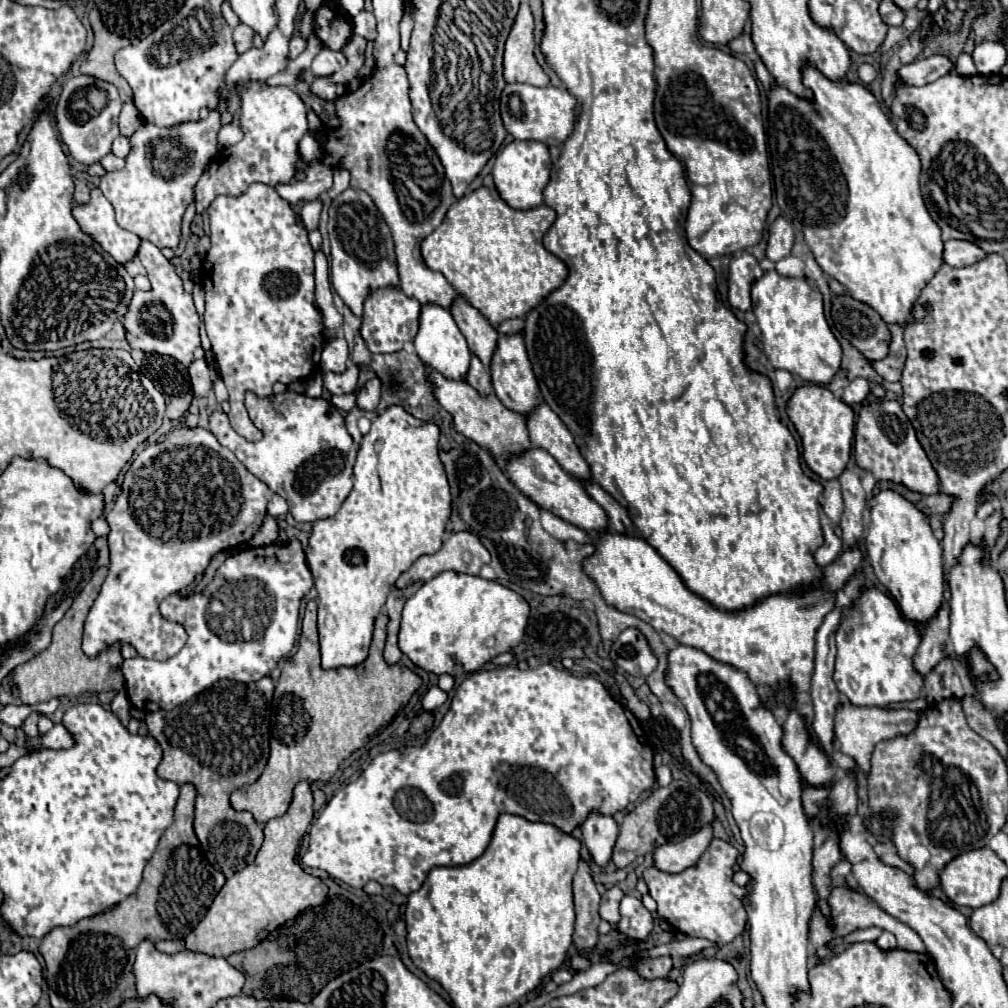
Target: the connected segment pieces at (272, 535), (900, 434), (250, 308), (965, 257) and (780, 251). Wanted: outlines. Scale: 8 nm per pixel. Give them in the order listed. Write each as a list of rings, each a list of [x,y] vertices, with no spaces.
[[[267,515],[261,529],[253,535],[253,539],[249,543],[251,543],[251,547],[263,547],[263,545],[271,545],[275,541],[277,541],[277,523],[275,523],[275,519],[271,519]]]
[[[895,399],[865,403],[861,407],[855,425],[855,463],[869,471],[877,481],[893,481],[921,495],[941,493],[937,471],[921,447],[911,421],[903,413],[901,403]]]
[[[251,185],[241,197],[217,197],[211,207],[211,249],[203,261],[201,281],[205,289],[205,329],[211,339],[219,375],[229,391],[229,421],[231,427],[249,441],[259,441],[261,431],[251,423],[243,405],[245,391],[255,391],[259,397],[273,393],[273,383],[293,383],[307,377],[315,369],[315,341],[323,341],[321,313],[315,307],[313,279],[313,249],[307,241],[307,231],[297,225],[293,207],[269,185]]]
[[[945,241],[945,249],[943,249],[943,259],[949,265],[955,267],[965,267],[965,265],[973,265],[977,261],[981,261],[985,257],[985,251],[979,245],[973,245],[971,241]]]
[[[777,217],[773,225],[769,227],[769,239],[767,239],[767,251],[765,251],[767,259],[777,263],[783,257],[787,257],[791,253],[793,239],[795,235],[793,235],[791,225],[783,217]]]

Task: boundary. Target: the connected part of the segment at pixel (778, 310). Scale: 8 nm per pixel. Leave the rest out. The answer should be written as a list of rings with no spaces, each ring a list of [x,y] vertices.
[[[769,269],[753,285],[751,297],[769,363],[775,369],[797,373],[805,381],[827,385],[841,365],[841,345],[825,319],[823,295],[805,277],[783,277],[775,269]]]

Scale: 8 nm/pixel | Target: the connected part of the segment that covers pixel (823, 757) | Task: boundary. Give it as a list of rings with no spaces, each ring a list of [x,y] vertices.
[[[607,531],[595,535],[595,541],[597,551],[585,559],[583,569],[589,573],[589,577],[593,577],[593,581],[597,581],[597,587],[609,605],[647,621],[657,631],[673,635],[683,645],[701,649],[719,663],[735,667],[755,685],[771,687],[777,683],[787,683],[791,687],[793,705],[789,705],[789,713],[781,725],[781,745],[795,761],[801,781],[807,787],[831,789],[835,785],[837,765],[821,749],[817,737],[813,737],[809,729],[813,721],[811,677],[815,659],[815,635],[825,615],[835,607],[835,595],[859,571],[865,557],[861,543],[843,549],[833,563],[821,569],[817,583],[809,587],[767,595],[755,605],[739,611],[721,611],[693,593],[681,581],[679,573],[645,539]]]

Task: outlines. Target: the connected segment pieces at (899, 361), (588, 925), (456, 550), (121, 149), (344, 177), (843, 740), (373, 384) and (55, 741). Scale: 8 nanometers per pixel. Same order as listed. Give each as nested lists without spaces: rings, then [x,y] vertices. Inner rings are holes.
[[[893,323],[891,327],[891,347],[889,357],[881,361],[873,361],[873,369],[885,379],[885,381],[901,381],[903,369],[905,369],[905,343],[903,343],[903,327],[899,323]]]
[[[585,859],[579,861],[579,869],[573,879],[573,899],[575,899],[575,911],[577,911],[573,943],[579,951],[587,951],[595,947],[599,939],[597,925],[601,917],[599,917],[599,891],[595,887],[589,861]]]
[[[467,531],[451,533],[443,547],[433,555],[419,557],[395,583],[395,589],[403,589],[411,583],[429,581],[441,571],[457,571],[467,575],[479,575],[481,565],[489,563],[489,551],[481,545],[481,541]]]
[[[119,135],[115,141],[113,141],[113,149],[111,149],[111,153],[113,155],[117,155],[117,157],[127,157],[127,153],[129,153],[129,141],[127,141],[127,137],[123,137],[123,135]]]
[[[337,169],[333,181],[335,183],[333,183],[333,189],[329,191],[329,197],[337,197],[337,195],[341,195],[349,187],[349,171],[347,169]]]
[[[839,703],[837,705],[837,713],[835,713],[835,749],[851,755],[859,769],[869,775],[871,765],[871,753],[875,749],[875,745],[883,739],[893,739],[897,737],[897,733],[911,733],[913,725],[917,725],[917,713],[911,709],[897,709],[897,711],[889,711],[889,709],[879,709],[879,707],[855,707],[853,703]]]
[[[379,377],[369,379],[369,381],[361,387],[361,391],[359,391],[357,405],[359,405],[361,409],[365,409],[365,411],[373,411],[373,409],[377,407],[377,403],[379,403],[381,387],[383,387],[383,383],[381,383],[381,379],[379,379]]]
[[[55,725],[49,733],[45,733],[39,739],[29,739],[27,741],[27,749],[35,749],[35,747],[49,747],[49,749],[69,749],[75,745],[75,737],[67,731],[65,725]]]

